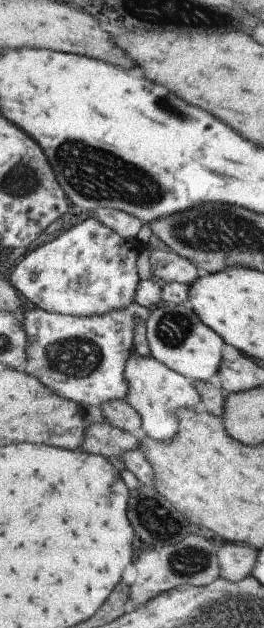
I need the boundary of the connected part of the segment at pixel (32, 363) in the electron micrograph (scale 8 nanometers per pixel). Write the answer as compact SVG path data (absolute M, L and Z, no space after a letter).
M133 302L127 308L111 310L103 316L75 316L59 312L49 312L39 306L26 308L20 314L23 319L23 328L27 332L27 366L25 371L35 378L43 380L47 388L57 392L59 396L80 404L101 407L111 400L126 400L129 396L129 382L125 378L125 366L129 356L133 354L135 346L135 326L137 320L147 321L152 310Z

